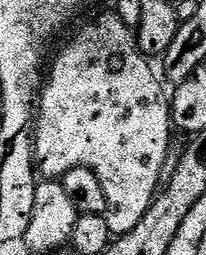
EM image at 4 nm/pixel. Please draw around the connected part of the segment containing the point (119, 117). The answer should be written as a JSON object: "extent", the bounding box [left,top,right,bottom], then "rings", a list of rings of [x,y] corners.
{"extent":[33,16,173,238],"rings":[[[103,16],[100,20],[95,20],[92,24],[85,25],[60,50],[59,57],[52,64],[50,61],[49,71],[46,73],[45,83],[37,101],[37,115],[33,121],[33,151],[38,171],[44,177],[51,178],[56,175],[55,164],[78,166],[93,170],[93,174],[97,174],[97,182],[101,182],[101,190],[105,190],[105,202],[107,203],[106,220],[111,235],[115,238],[129,234],[133,230],[133,226],[137,226],[137,222],[141,222],[141,218],[145,218],[152,200],[155,199],[157,193],[160,191],[161,181],[164,179],[163,167],[166,166],[167,155],[171,152],[171,132],[173,133],[173,125],[171,122],[169,96],[166,91],[163,93],[163,88],[165,89],[164,81],[160,79],[157,72],[157,77],[155,77],[155,72],[151,69],[151,64],[152,61],[144,56],[143,52],[139,49],[136,33],[132,29],[131,32],[127,29],[126,22],[119,16]]]}

